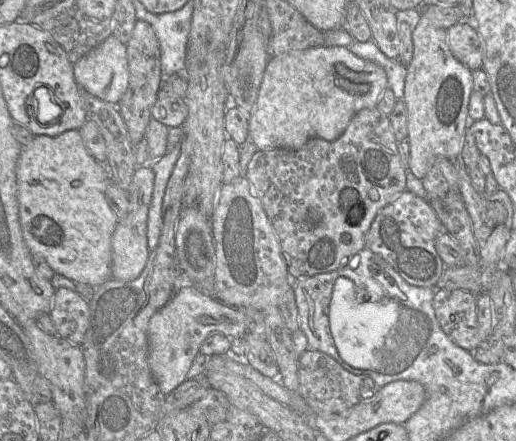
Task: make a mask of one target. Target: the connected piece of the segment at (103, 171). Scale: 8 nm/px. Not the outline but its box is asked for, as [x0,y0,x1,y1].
[16,130,119,287]

